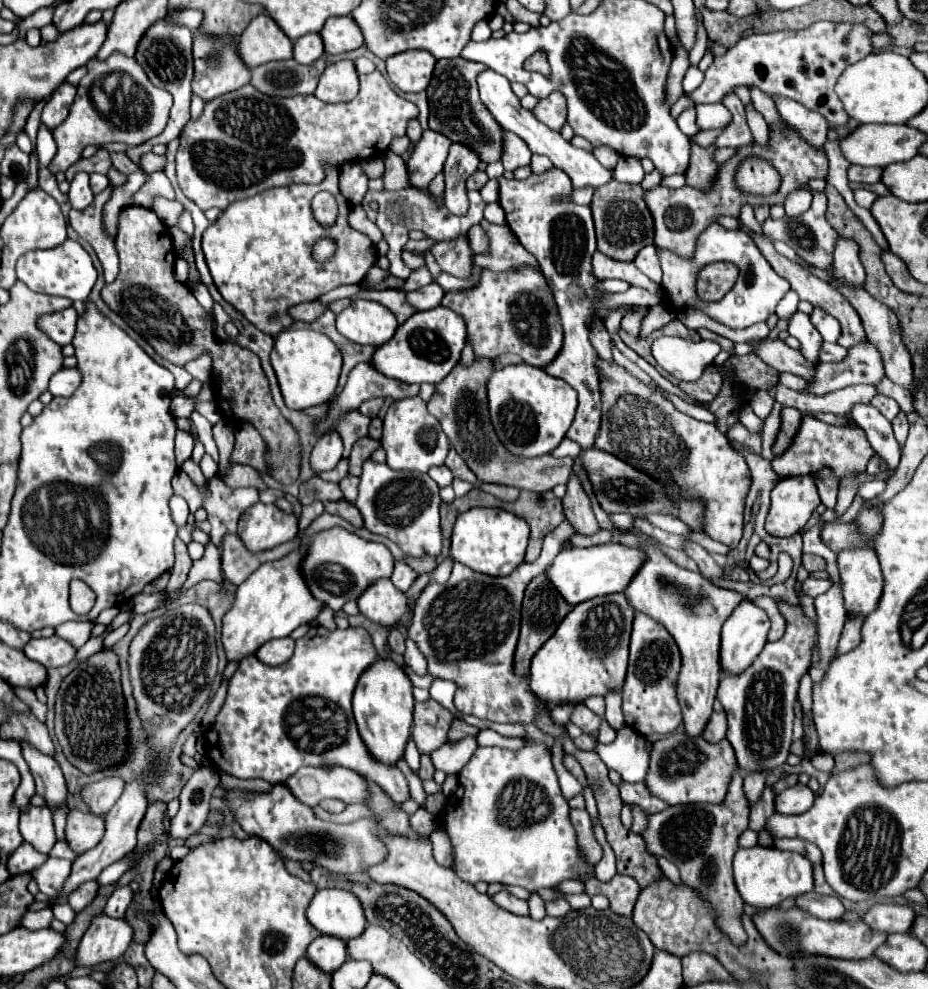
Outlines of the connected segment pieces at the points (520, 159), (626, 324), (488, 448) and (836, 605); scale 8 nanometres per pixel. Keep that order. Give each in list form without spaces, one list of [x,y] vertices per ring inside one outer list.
[[[506,133],[504,137],[504,155],[502,155],[502,163],[506,171],[516,171],[518,167],[530,165],[530,149],[528,145],[524,145],[524,141],[520,137],[516,137],[514,133]]]
[[[626,315],[624,319],[622,319],[622,331],[628,331],[630,335],[638,335],[638,329],[640,329],[640,321],[642,321],[642,317],[640,315]]]
[[[476,359],[472,367],[456,365],[452,373],[442,383],[436,385],[436,391],[428,401],[428,411],[440,421],[450,443],[454,445],[458,455],[468,463],[468,467],[476,473],[478,481],[510,485],[534,493],[546,493],[560,483],[566,485],[574,465],[572,457],[556,459],[552,455],[542,455],[534,459],[522,459],[508,453],[498,441],[488,417],[486,401],[486,381],[492,375],[492,371],[494,367],[490,359]]]
[[[834,583],[830,591],[816,597],[814,607],[818,615],[818,661],[810,667],[810,677],[812,677],[812,683],[818,685],[824,679],[828,665],[834,661],[832,653],[836,653],[836,641],[840,641],[840,629],[844,629],[844,621],[846,621],[846,609],[844,609],[842,593],[840,593],[840,583]]]

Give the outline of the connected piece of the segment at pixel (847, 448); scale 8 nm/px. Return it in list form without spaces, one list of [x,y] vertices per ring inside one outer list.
[[[806,415],[802,419],[798,435],[794,437],[794,443],[790,445],[790,449],[784,455],[780,455],[772,461],[772,467],[780,477],[810,475],[822,467],[832,467],[834,473],[838,477],[842,477],[848,473],[864,471],[866,463],[872,455],[874,455],[874,451],[870,449],[868,439],[864,437],[864,431],[860,427],[836,427],[836,425],[828,425],[828,423],[822,423],[822,421]]]

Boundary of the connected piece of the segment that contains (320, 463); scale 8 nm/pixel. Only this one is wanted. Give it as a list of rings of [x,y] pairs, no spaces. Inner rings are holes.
[[[330,433],[318,439],[318,443],[314,445],[310,453],[310,467],[316,475],[320,475],[322,471],[334,469],[340,459],[342,459],[342,439],[338,437],[338,433]]]

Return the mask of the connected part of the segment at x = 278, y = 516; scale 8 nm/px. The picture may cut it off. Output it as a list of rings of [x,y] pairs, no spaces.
[[[256,503],[238,521],[238,537],[250,553],[268,551],[298,535],[298,519],[276,505]]]

